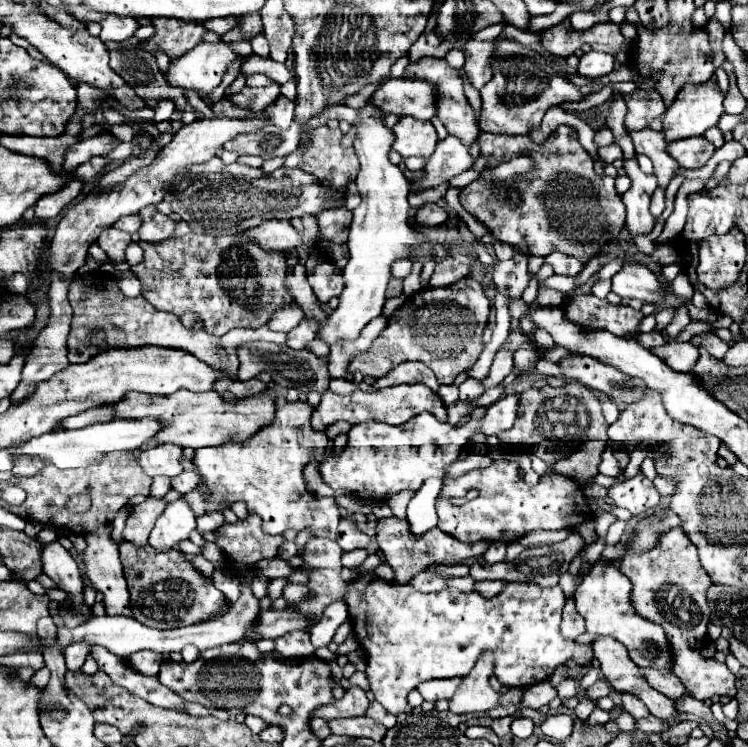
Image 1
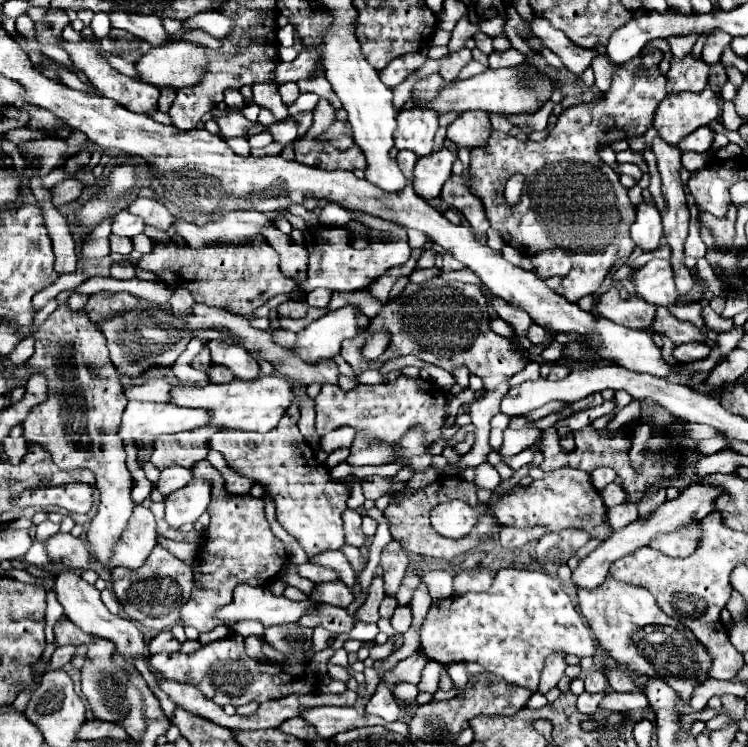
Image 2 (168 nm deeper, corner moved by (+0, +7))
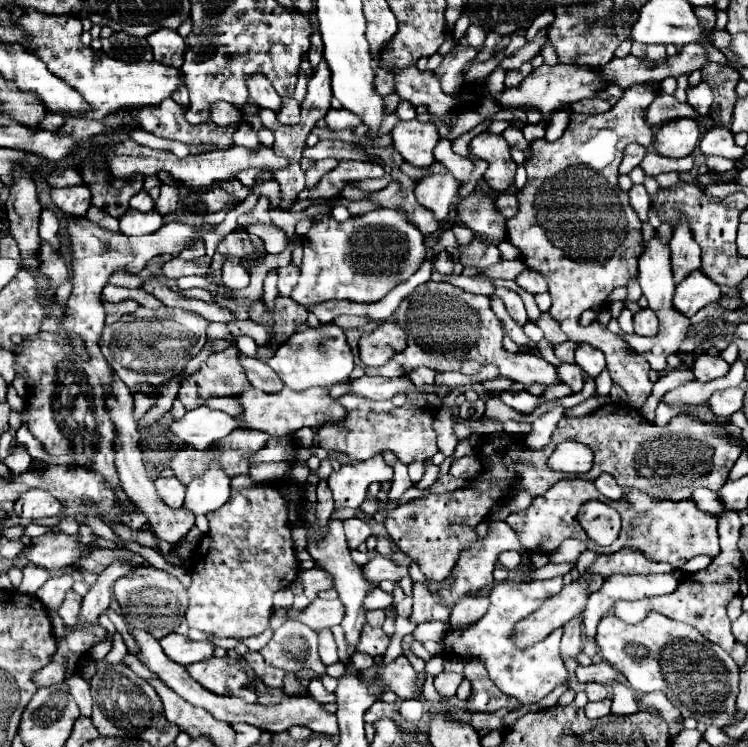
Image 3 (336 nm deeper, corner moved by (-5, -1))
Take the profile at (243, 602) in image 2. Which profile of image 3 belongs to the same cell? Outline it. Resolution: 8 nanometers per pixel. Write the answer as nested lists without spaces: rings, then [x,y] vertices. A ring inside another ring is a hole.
[[[315,600],[303,610],[289,608],[287,610],[287,620],[297,620],[309,626],[311,630],[319,632],[323,628],[333,628],[341,624],[343,620],[343,604],[339,600]]]

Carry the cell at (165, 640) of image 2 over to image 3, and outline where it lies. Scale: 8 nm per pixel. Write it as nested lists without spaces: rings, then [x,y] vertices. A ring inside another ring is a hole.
[[[175,632],[165,636],[165,638],[161,638],[159,642],[161,642],[163,652],[173,662],[177,662],[181,666],[211,658],[213,656],[213,648],[215,648],[213,642],[193,642],[187,636],[181,636],[181,634],[175,634]]]

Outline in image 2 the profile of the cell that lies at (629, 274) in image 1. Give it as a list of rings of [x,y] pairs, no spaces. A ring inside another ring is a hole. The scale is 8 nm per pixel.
[[[654,258],[644,268],[636,270],[632,284],[646,302],[658,306],[676,306],[680,302],[694,304],[694,302],[702,302],[704,298],[704,288],[698,282],[690,292],[680,294],[674,284],[674,272],[670,260],[660,260],[660,258]]]

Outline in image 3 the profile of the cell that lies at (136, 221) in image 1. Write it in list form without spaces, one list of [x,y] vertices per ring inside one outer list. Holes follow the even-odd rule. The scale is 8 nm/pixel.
[[[161,186],[161,196],[155,200],[155,212],[167,216],[179,208],[179,188],[175,186]]]

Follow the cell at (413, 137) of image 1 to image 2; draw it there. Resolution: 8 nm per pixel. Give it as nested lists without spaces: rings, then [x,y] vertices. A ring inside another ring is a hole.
[[[432,108],[400,110],[396,122],[398,128],[394,130],[394,146],[398,150],[410,150],[420,158],[432,152],[432,140],[438,130],[438,112]]]

